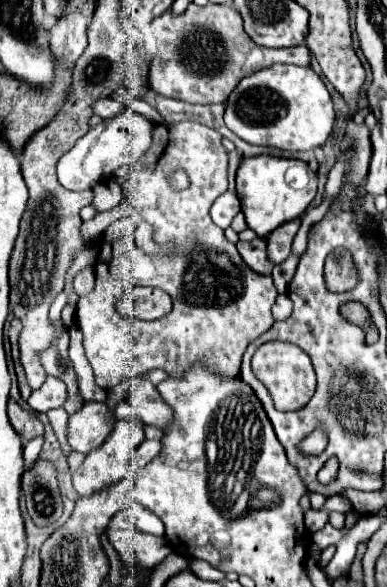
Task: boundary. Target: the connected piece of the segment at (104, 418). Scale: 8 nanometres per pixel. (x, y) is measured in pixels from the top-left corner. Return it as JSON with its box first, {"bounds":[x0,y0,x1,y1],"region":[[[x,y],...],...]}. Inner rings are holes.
{"bounds":[68,403,114,455],"region":[[[84,403],[80,411],[68,417],[70,447],[84,455],[100,447],[114,429],[112,417],[106,403]]]}

